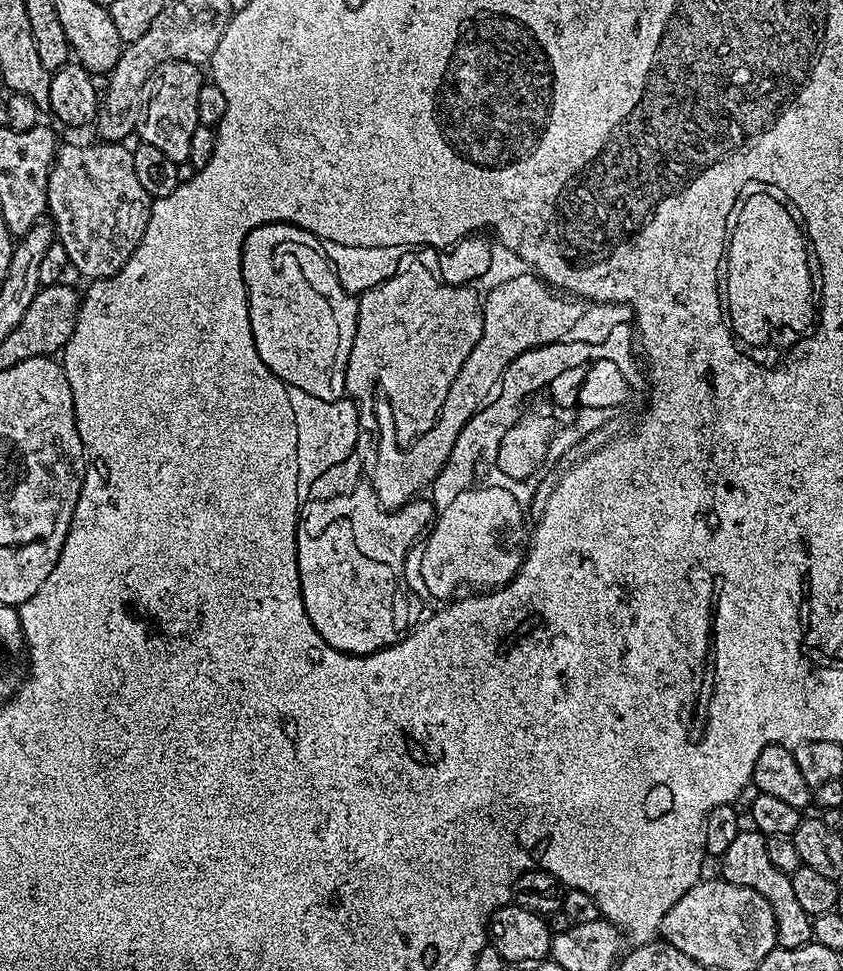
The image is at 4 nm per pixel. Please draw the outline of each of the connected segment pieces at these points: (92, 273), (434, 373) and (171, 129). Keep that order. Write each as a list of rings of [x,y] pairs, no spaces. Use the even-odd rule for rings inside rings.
[[[124,142],[95,143],[61,143],[47,179],[47,215],[56,229],[56,240],[66,246],[69,265],[77,268],[88,282],[110,278],[126,266],[130,254],[134,254],[138,242],[142,242],[142,234],[146,234],[146,222],[152,209],[152,200],[134,175],[132,148]]]
[[[420,262],[408,268],[408,284],[398,284],[398,298],[400,300],[386,300],[384,296],[376,296],[376,306],[384,308],[386,314],[382,314],[380,322],[362,322],[360,326],[360,336],[356,336],[356,348],[352,348],[352,366],[348,368],[348,388],[352,388],[352,392],[356,392],[356,400],[360,400],[360,412],[364,412],[364,424],[368,424],[368,408],[372,408],[372,404],[368,404],[368,388],[372,388],[372,380],[376,380],[376,384],[384,384],[384,392],[388,392],[388,396],[392,396],[392,408],[396,408],[396,428],[400,428],[400,440],[404,440],[404,444],[408,444],[408,440],[412,440],[412,436],[420,436],[420,432],[426,432],[432,428],[432,416],[436,416],[436,408],[440,408],[440,400],[446,400],[446,390],[450,390],[450,382],[454,382],[454,378],[458,378],[458,370],[462,370],[462,362],[466,362],[466,358],[470,358],[470,350],[474,350],[474,346],[478,346],[478,338],[482,338],[482,326],[484,325],[484,309],[482,307],[481,297],[476,297],[477,289],[475,287],[462,290],[460,287],[445,287],[445,284],[439,284],[434,278],[434,273],[429,270],[427,263]],[[422,296],[422,320],[416,318],[416,322],[412,322],[414,328],[408,330],[408,336],[404,334],[406,330],[396,328],[396,324],[392,324],[392,302],[398,302],[396,308],[404,308],[404,302],[408,306],[408,302],[412,300],[412,304],[416,304],[416,298]]]
[[[168,60],[157,64],[146,78],[140,91],[140,113],[136,119],[136,132],[145,144],[155,146],[175,164],[181,164],[190,154],[190,137],[201,124],[198,118],[198,90],[206,83],[201,65],[185,60]]]

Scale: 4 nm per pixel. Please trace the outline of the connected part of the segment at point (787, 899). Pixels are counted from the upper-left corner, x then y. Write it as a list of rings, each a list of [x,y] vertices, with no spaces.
[[[742,830],[734,838],[734,842],[730,842],[730,847],[724,855],[719,857],[718,864],[720,864],[719,875],[723,879],[739,888],[754,890],[762,894],[766,902],[770,902],[776,919],[776,942],[779,947],[801,948],[813,943],[812,920],[806,914],[806,910],[802,910],[798,897],[794,894],[791,875],[778,870],[778,866],[774,866],[774,862],[770,862],[770,858],[766,855],[764,835],[755,830]]]

